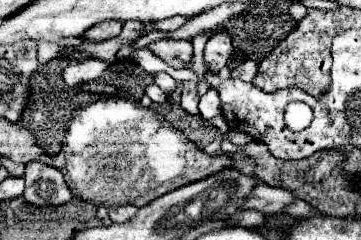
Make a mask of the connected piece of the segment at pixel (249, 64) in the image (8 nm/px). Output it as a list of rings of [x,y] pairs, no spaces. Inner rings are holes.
[[[244,61],[240,67],[236,67],[236,69],[232,69],[232,77],[238,77],[238,79],[242,79],[242,81],[254,81],[254,77],[256,77],[256,73],[258,73],[258,63],[256,61]]]

